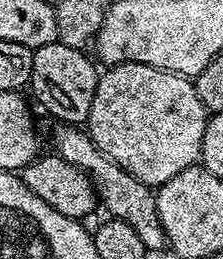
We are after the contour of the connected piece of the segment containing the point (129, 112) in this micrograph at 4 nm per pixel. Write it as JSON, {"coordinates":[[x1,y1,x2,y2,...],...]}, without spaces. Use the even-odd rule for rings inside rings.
{"coordinates":[[115,64,106,67,97,77,97,89,95,90,95,98,91,102,91,114,87,121,87,131,89,136,96,142,97,149,104,156,108,156,110,160,116,162,120,168,127,170,127,174,139,178,139,182,144,184,160,186,166,184,171,178,175,178,175,174,179,174,179,170,187,170,190,166,200,161,206,119,207,110,203,106,203,102,199,102,197,85,190,77,180,76,174,72,169,72,166,68,156,68,146,64]]}

